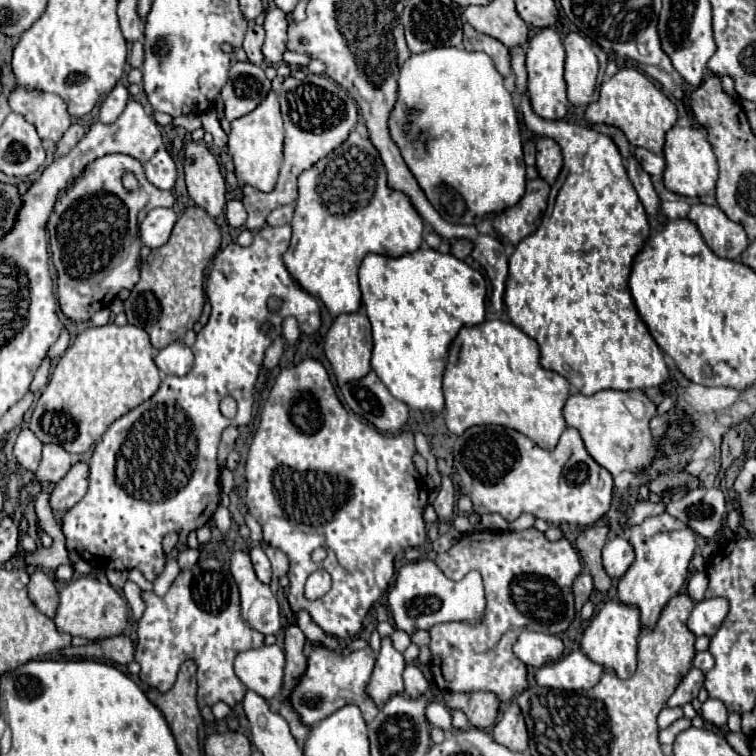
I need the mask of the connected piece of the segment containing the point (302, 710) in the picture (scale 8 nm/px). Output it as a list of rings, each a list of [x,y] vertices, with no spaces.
[[[325,647],[313,649],[309,653],[307,671],[299,679],[299,683],[297,683],[297,687],[291,695],[291,703],[293,703],[295,711],[301,715],[301,721],[305,725],[315,725],[315,723],[319,723],[321,719],[327,719],[329,715],[333,715],[333,711],[339,711],[345,705],[357,705],[363,711],[365,721],[371,723],[377,715],[377,707],[367,697],[365,685],[367,685],[371,673],[373,673],[375,657],[377,655],[371,651],[371,647],[353,651],[349,655],[341,655],[339,651],[331,651],[331,649],[325,649]]]

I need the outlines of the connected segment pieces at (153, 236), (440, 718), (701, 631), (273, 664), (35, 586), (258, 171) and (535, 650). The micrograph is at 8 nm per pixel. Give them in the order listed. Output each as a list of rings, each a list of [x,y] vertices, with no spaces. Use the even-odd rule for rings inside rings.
[[[159,207],[159,209],[149,211],[147,217],[143,219],[141,231],[139,231],[143,245],[147,245],[151,249],[165,245],[175,221],[177,221],[177,213],[171,207]]]
[[[431,701],[427,703],[427,721],[433,725],[433,727],[439,727],[441,731],[445,733],[451,733],[453,731],[453,725],[451,725],[451,711],[441,703],[441,701]]]
[[[725,597],[703,599],[695,603],[687,625],[695,635],[713,637],[717,633],[717,627],[721,627],[721,623],[725,621],[727,613],[729,613],[729,601]]]
[[[263,645],[237,655],[235,673],[247,689],[259,693],[263,699],[275,699],[283,687],[285,655],[279,645]]]
[[[35,571],[31,575],[29,597],[33,599],[33,603],[37,605],[41,613],[45,613],[49,619],[55,617],[57,607],[59,607],[59,591],[43,571]]]
[[[269,91],[263,103],[259,103],[251,113],[231,121],[227,149],[233,157],[235,175],[239,183],[253,185],[259,191],[271,191],[275,187],[281,157],[283,157],[283,119],[281,119],[279,101],[277,101],[275,91]]]
[[[521,631],[513,651],[515,655],[531,667],[543,667],[545,663],[551,663],[553,659],[559,659],[563,655],[563,641],[555,635],[547,633],[531,633]]]

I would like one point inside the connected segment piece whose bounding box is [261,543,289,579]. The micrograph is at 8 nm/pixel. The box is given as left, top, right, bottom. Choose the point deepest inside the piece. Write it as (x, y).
(279, 562)

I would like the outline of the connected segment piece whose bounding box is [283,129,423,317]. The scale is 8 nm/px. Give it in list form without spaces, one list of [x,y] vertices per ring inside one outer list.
[[[355,129],[337,149],[299,175],[299,197],[291,227],[293,239],[287,253],[283,255],[285,267],[303,289],[325,303],[333,317],[341,313],[353,313],[361,307],[357,269],[367,253],[405,255],[409,251],[417,251],[423,241],[421,215],[403,191],[389,187],[387,171],[377,147],[371,143],[369,135],[361,135]]]

